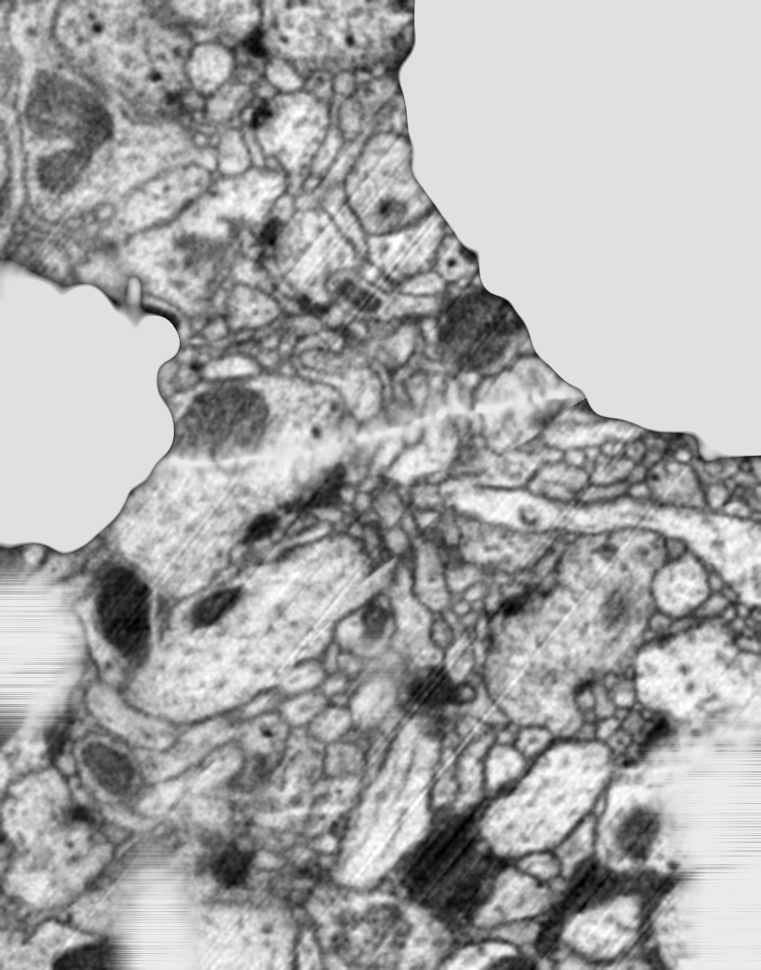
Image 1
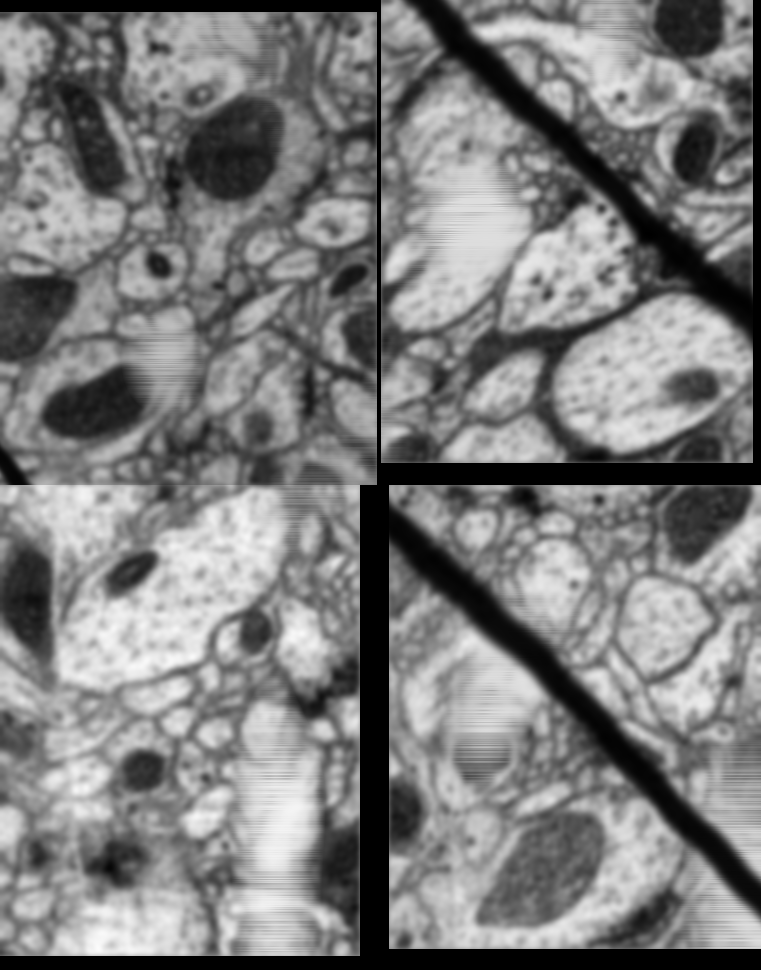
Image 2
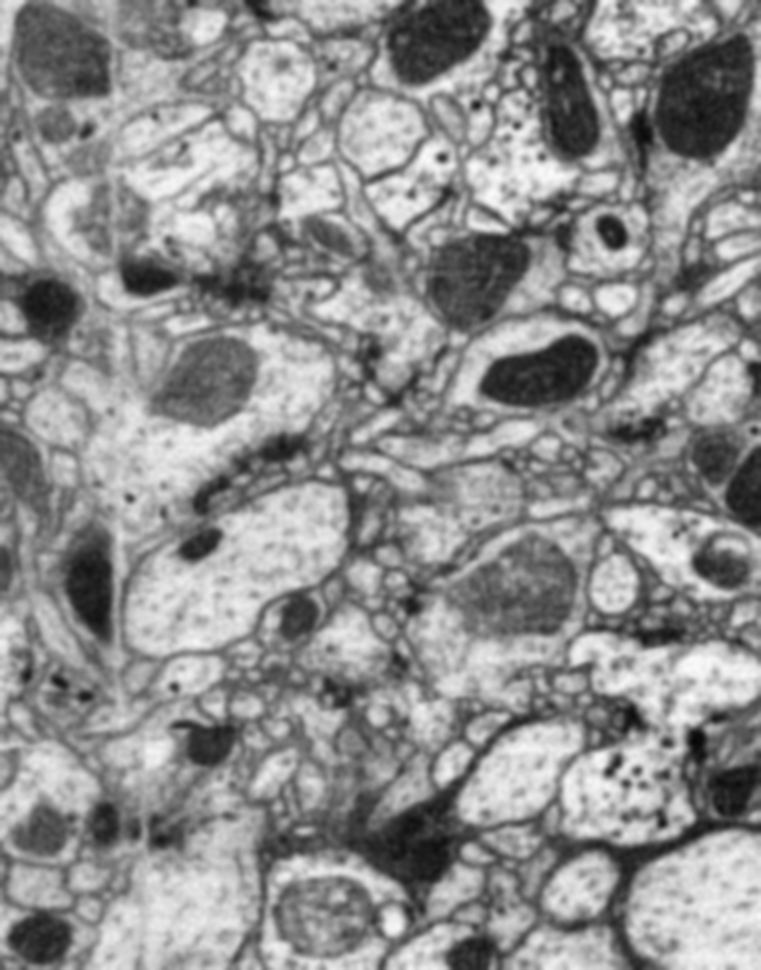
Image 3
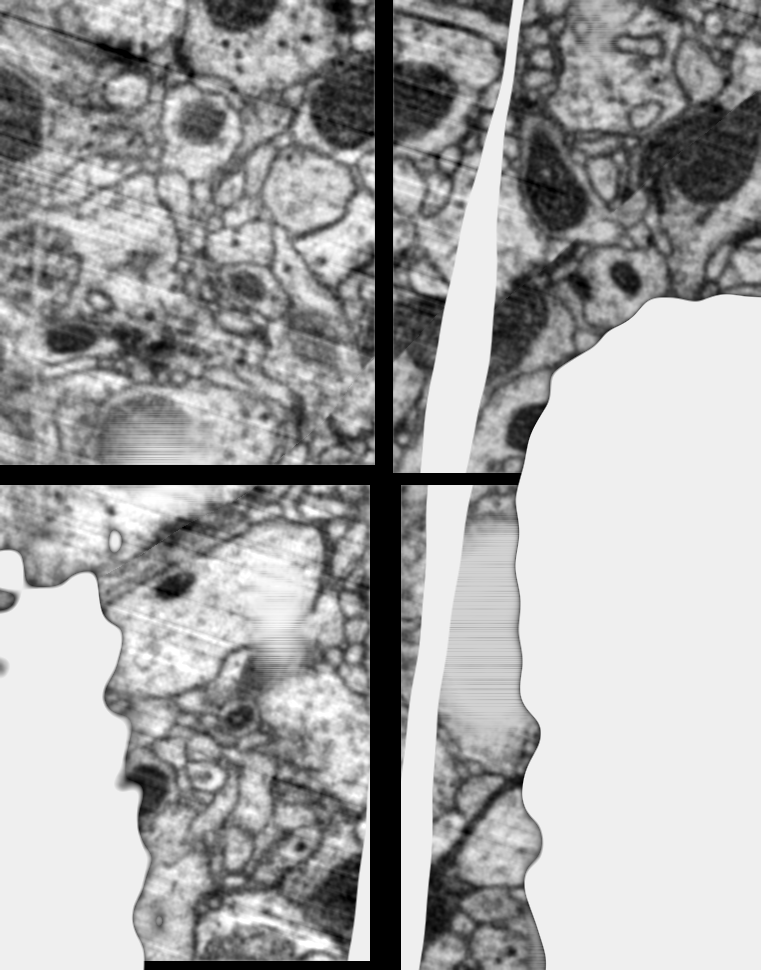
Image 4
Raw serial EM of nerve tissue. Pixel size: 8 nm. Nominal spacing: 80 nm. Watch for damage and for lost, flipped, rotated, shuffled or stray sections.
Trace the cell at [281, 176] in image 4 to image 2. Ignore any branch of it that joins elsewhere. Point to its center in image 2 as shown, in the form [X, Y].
[661, 623]

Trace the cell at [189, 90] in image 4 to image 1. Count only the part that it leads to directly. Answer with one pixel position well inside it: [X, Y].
[291, 126]

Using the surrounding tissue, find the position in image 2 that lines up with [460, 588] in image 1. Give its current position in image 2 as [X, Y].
[343, 563]

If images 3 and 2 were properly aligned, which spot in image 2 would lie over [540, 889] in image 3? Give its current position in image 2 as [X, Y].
[480, 381]

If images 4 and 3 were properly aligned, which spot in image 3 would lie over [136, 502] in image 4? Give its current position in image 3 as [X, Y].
[210, 434]

